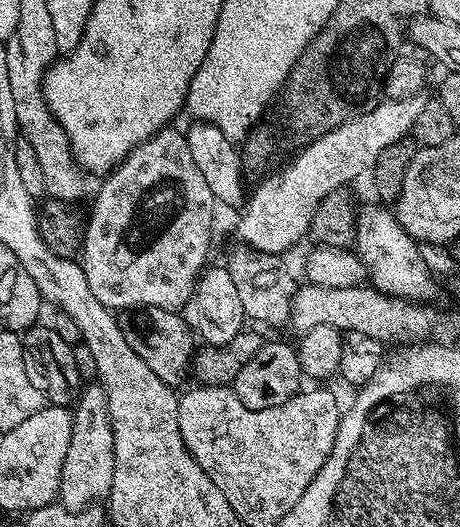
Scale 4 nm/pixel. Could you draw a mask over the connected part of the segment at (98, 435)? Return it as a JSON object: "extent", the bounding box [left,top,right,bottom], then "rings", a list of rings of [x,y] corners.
{"extent":[59,382,113,510],"rings":[[[89,382],[82,387],[72,414],[71,446],[67,446],[67,458],[63,461],[59,500],[66,508],[80,510],[104,501],[113,485],[113,431],[107,410],[107,394],[101,383]]]}

